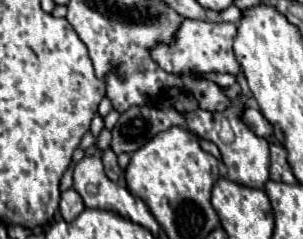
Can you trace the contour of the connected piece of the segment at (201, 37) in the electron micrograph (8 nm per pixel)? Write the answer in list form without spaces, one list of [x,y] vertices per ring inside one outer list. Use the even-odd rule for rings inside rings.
[[[182,19],[182,25],[176,31],[174,39],[170,43],[156,43],[150,55],[166,73],[172,73],[172,75],[210,73],[210,71],[236,75],[240,71],[240,65],[232,51],[234,35],[236,35],[234,23],[206,23],[206,21]]]

